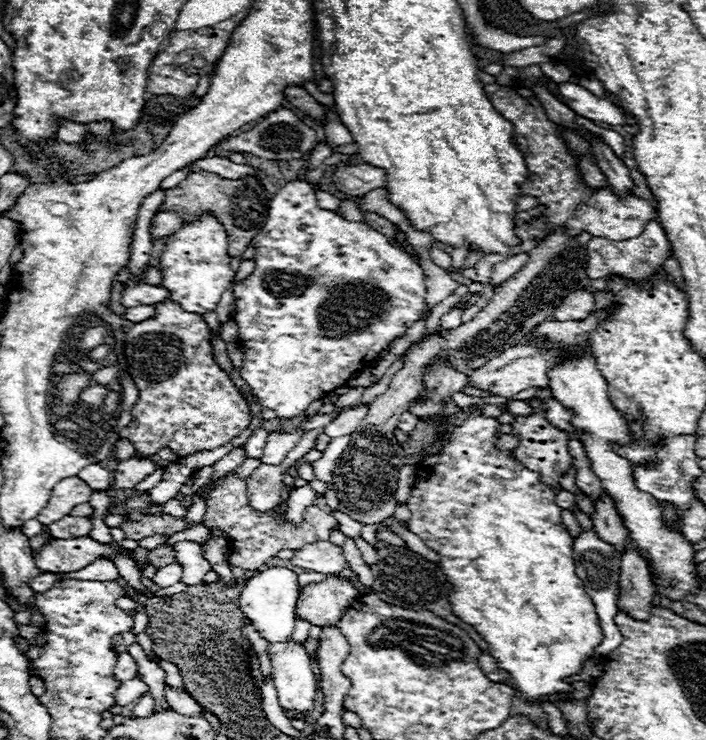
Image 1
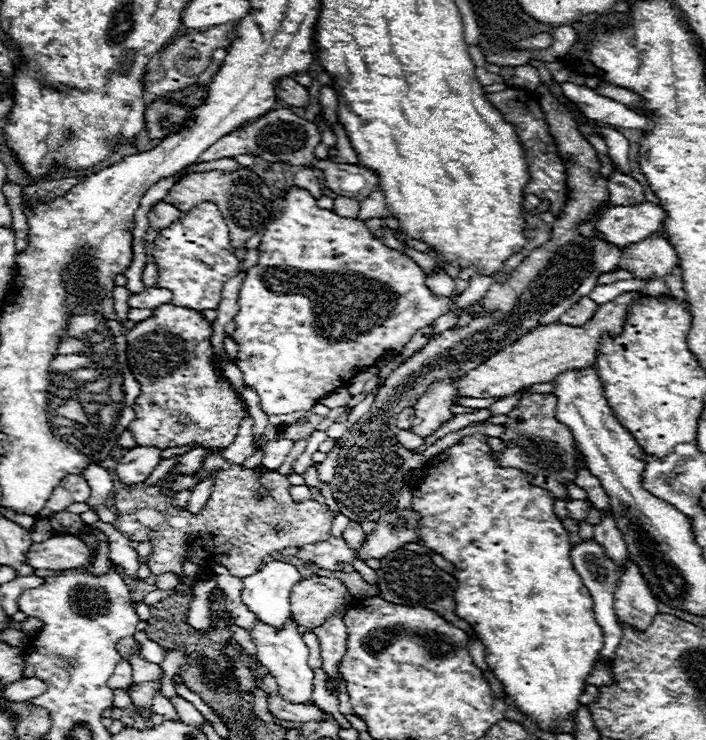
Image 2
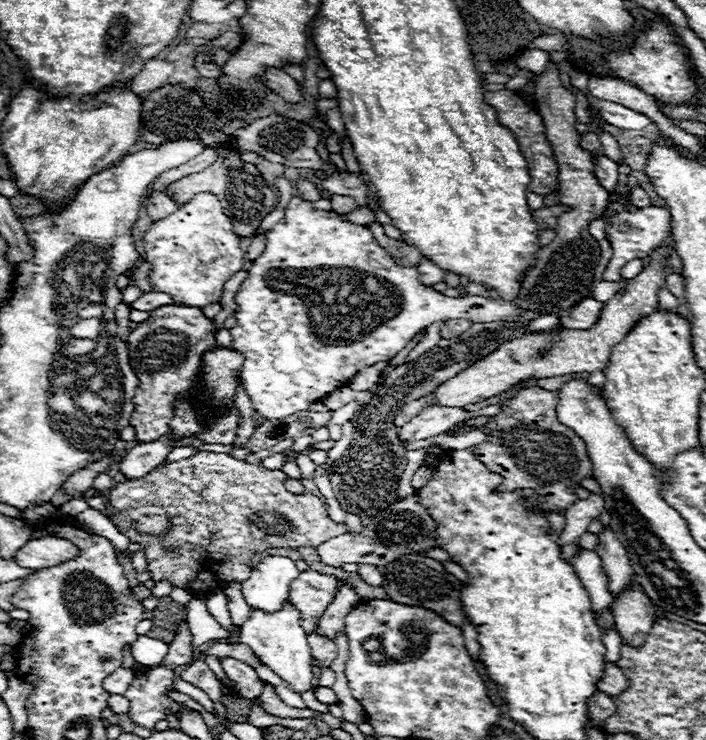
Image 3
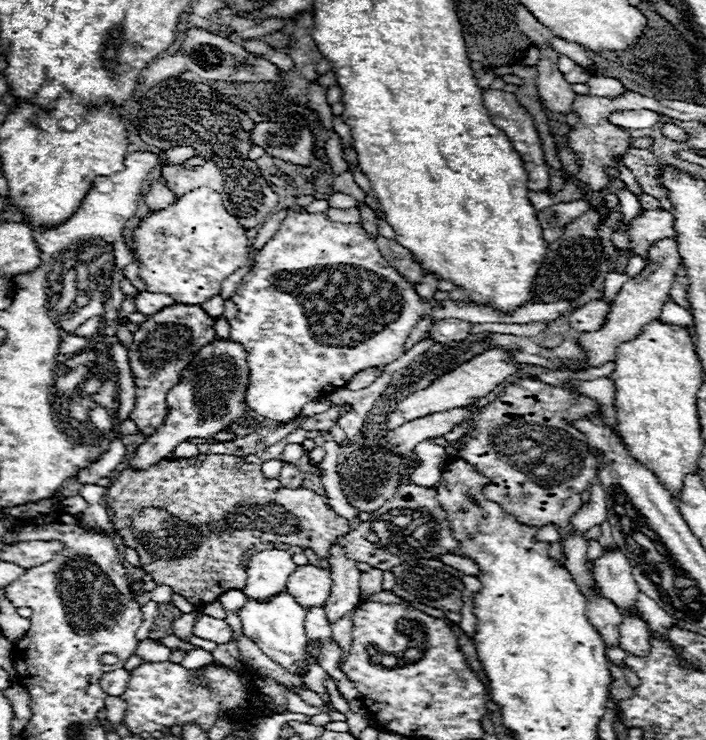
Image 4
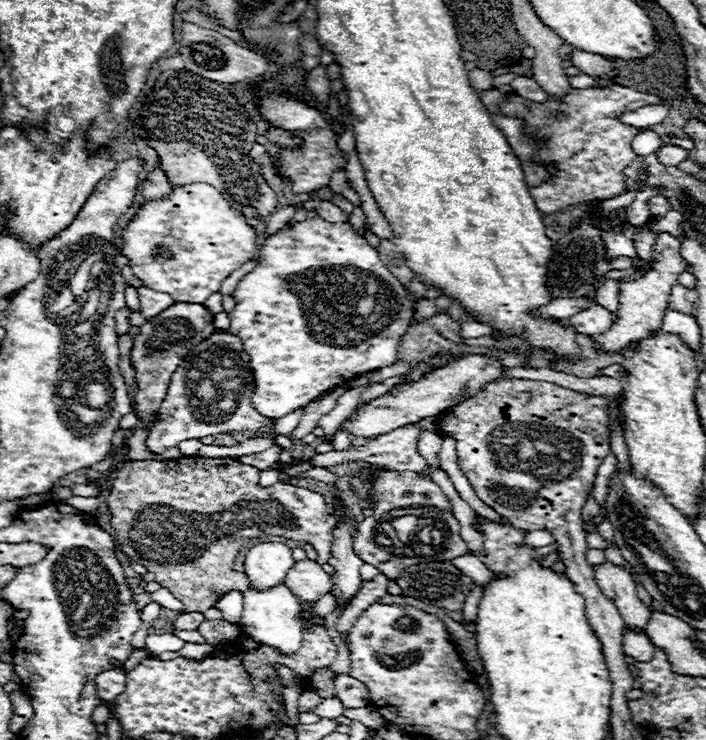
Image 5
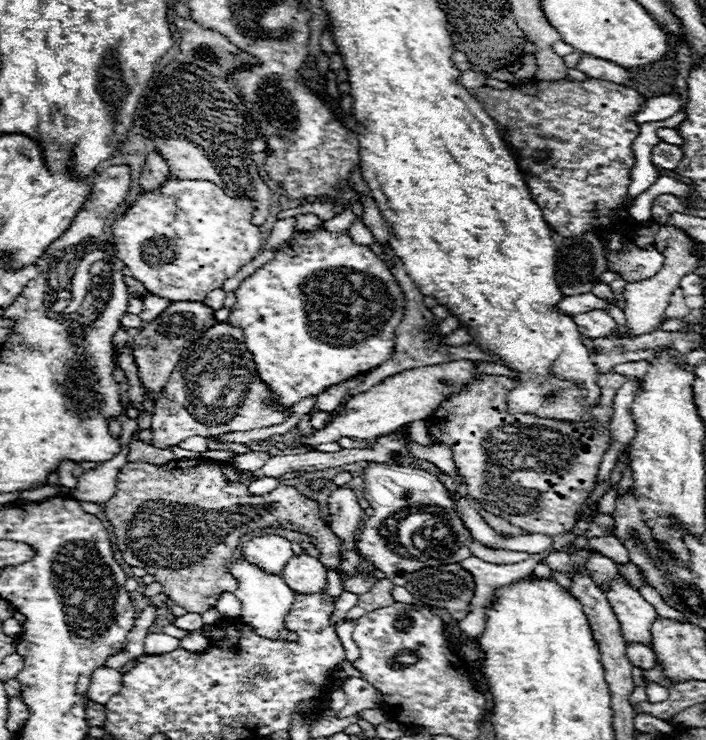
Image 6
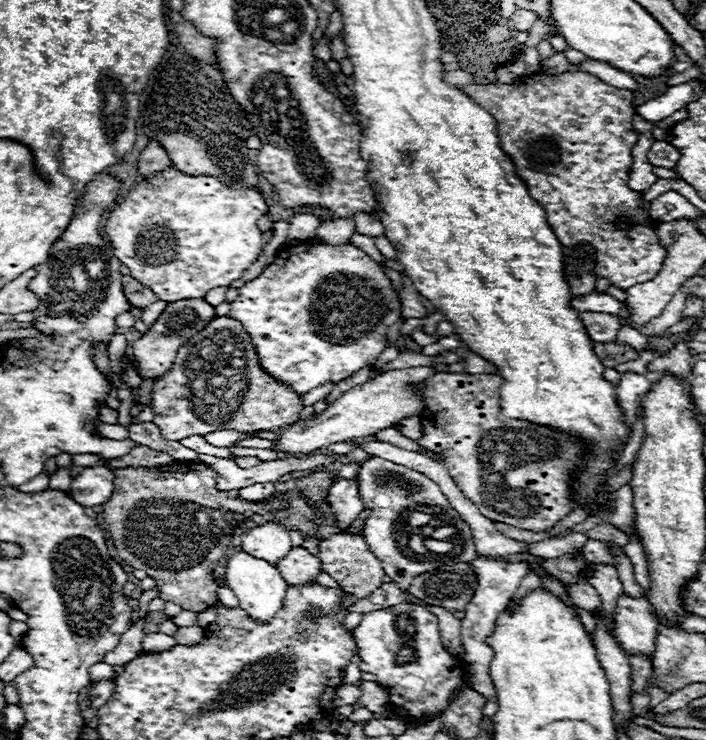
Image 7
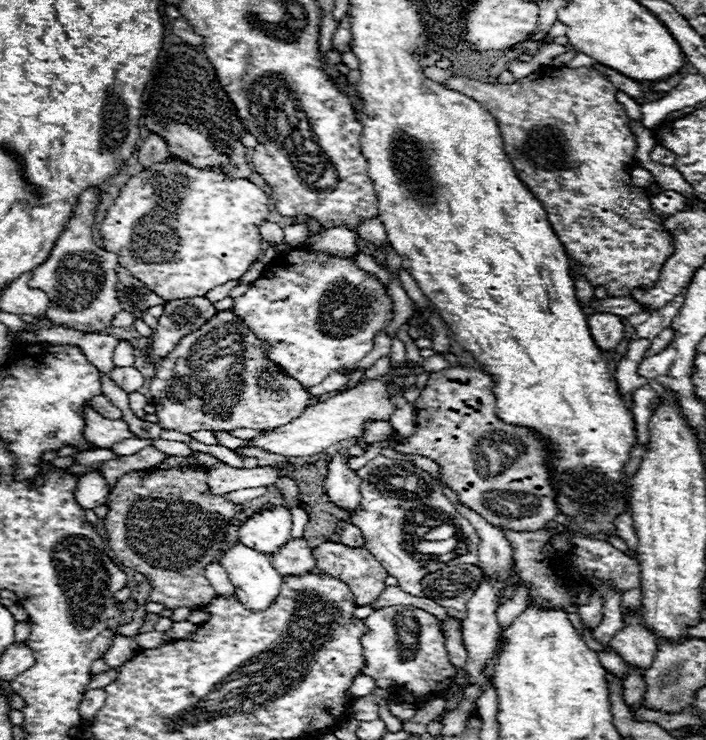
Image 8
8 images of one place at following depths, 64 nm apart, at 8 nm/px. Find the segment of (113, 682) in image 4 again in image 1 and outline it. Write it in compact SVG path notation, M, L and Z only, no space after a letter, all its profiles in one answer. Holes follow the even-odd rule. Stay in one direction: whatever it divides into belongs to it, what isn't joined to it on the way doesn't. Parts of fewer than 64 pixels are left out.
M120 652L118 654L118 666L116 666L116 676L120 680L130 680L134 678L138 672L138 664L134 662L134 658L128 652Z

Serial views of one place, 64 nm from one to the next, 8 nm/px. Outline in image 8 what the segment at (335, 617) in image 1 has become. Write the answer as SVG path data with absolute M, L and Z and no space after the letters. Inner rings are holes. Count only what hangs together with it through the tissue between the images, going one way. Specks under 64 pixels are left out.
M290 540L280 552L270 556L272 566L282 576L300 576L308 574L316 566L316 558L312 556L312 550L306 546L304 540Z

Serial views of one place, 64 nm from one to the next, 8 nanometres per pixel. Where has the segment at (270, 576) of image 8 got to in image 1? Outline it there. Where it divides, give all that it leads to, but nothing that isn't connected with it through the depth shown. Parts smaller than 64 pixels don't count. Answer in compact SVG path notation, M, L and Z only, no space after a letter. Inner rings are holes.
M292 640L286 644L270 644L270 654L280 706L308 716L316 706L318 680L304 646L296 646Z

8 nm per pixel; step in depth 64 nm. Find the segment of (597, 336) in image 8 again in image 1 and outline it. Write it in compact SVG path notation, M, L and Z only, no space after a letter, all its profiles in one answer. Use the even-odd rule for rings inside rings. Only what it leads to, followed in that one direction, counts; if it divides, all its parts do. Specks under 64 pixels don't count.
M574 290L560 302L560 306L554 308L554 320L558 320L558 322L584 320L594 310L596 310L594 292L590 292L590 290Z

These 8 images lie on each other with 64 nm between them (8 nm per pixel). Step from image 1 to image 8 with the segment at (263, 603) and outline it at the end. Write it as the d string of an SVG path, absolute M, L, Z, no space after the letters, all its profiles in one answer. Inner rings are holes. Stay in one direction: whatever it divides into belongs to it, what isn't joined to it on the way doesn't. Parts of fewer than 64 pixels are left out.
M272 508L254 514L240 526L240 542L256 552L274 554L290 540L290 530L292 514L286 508Z

